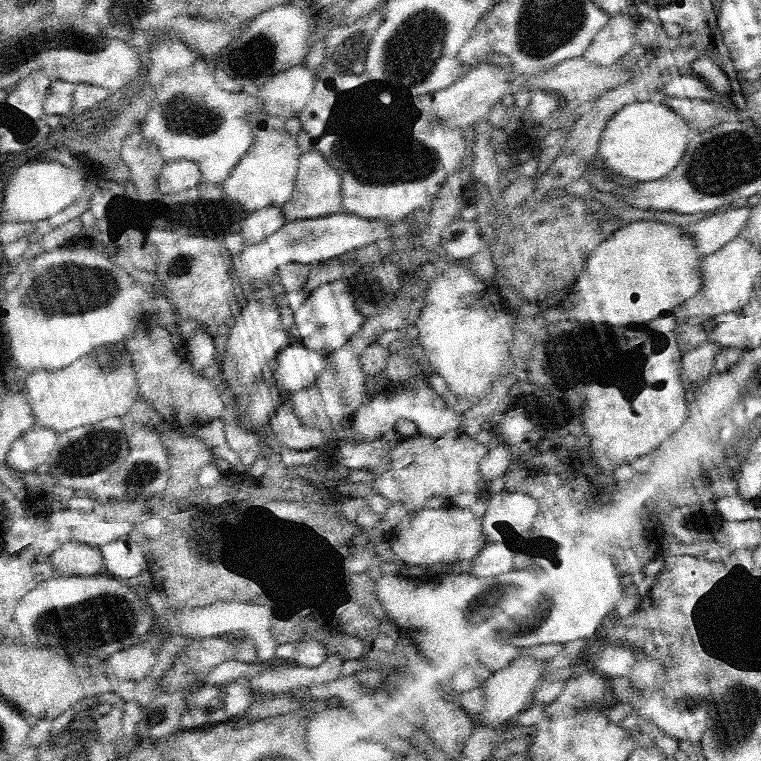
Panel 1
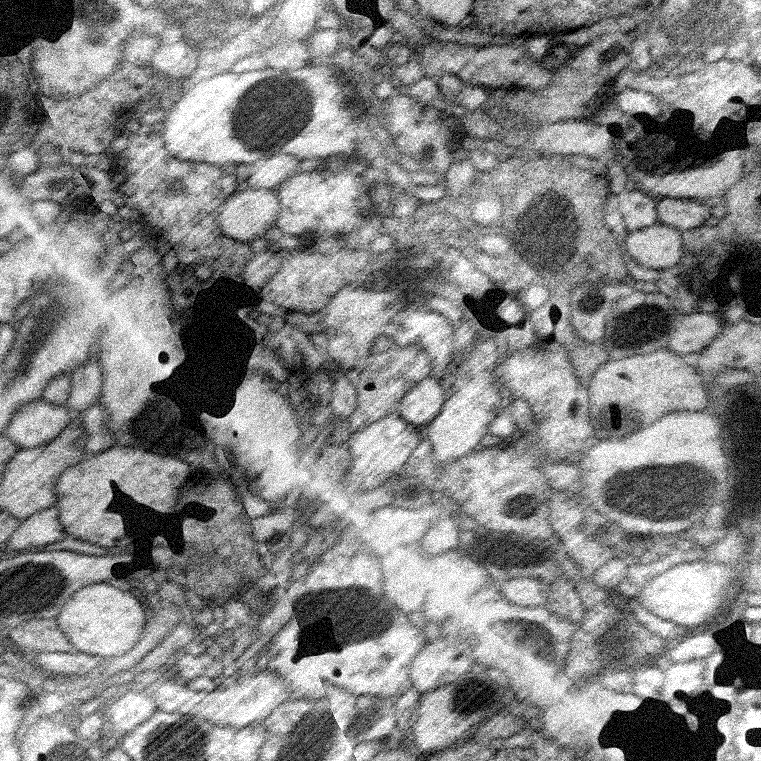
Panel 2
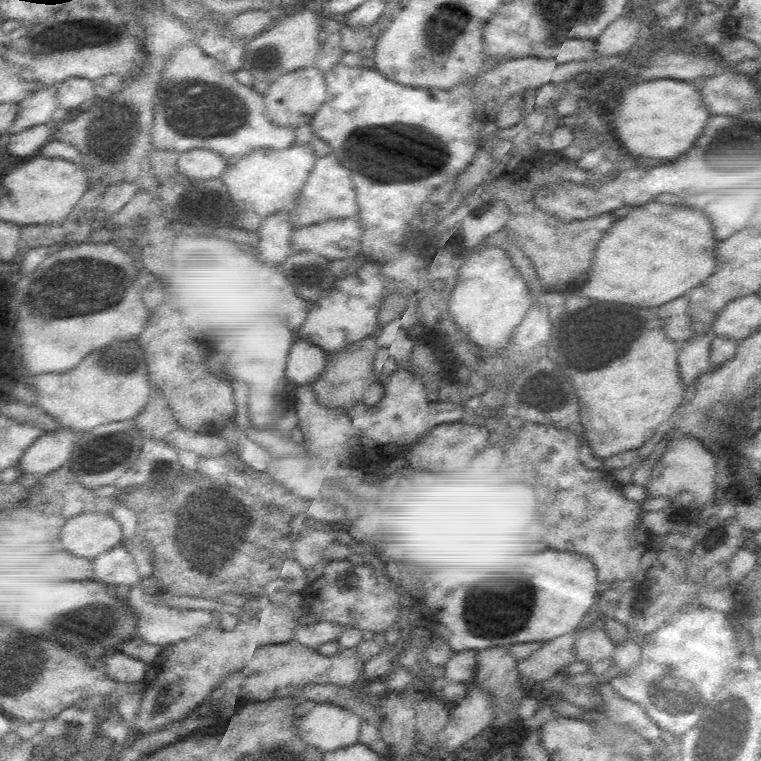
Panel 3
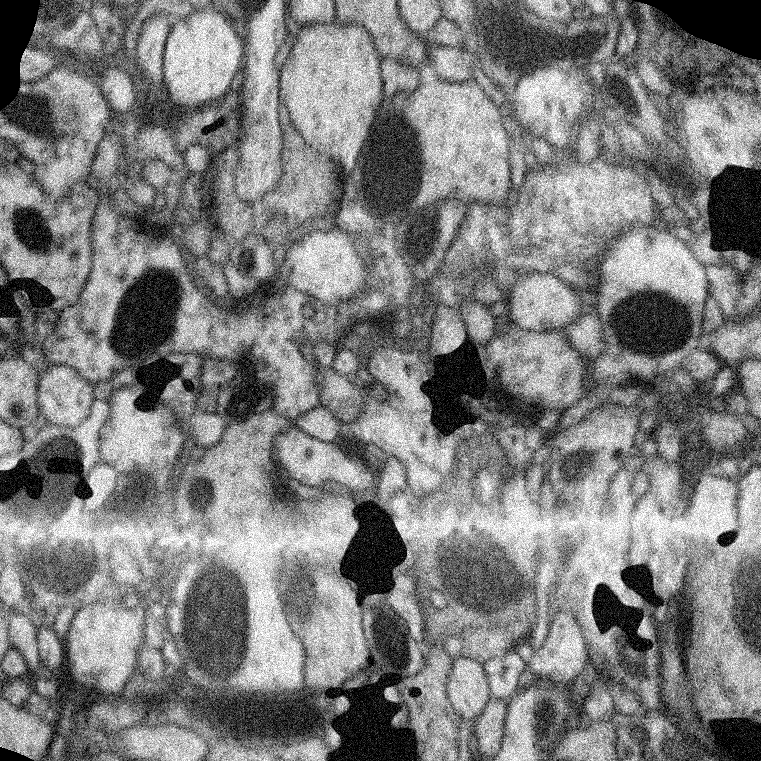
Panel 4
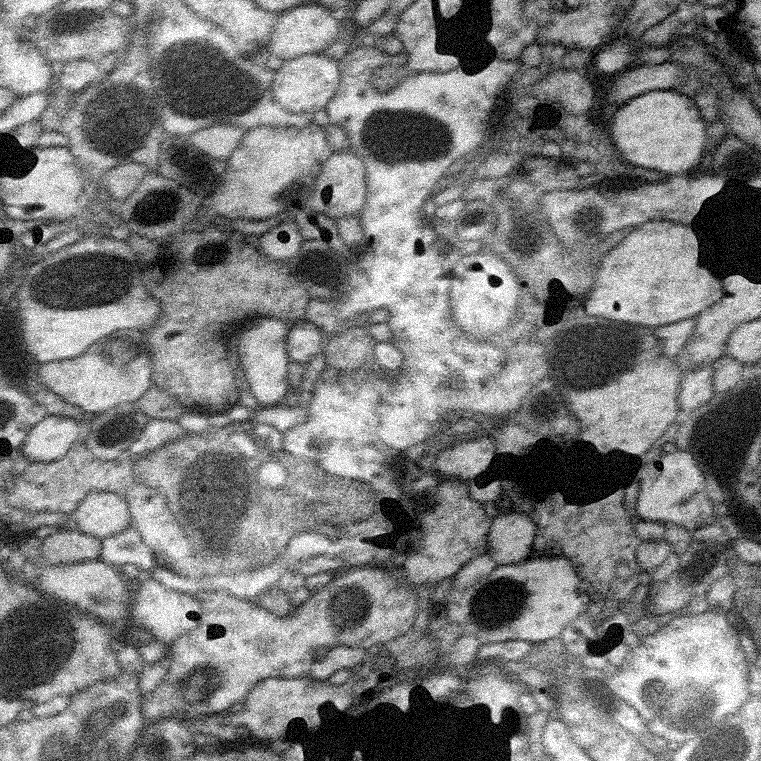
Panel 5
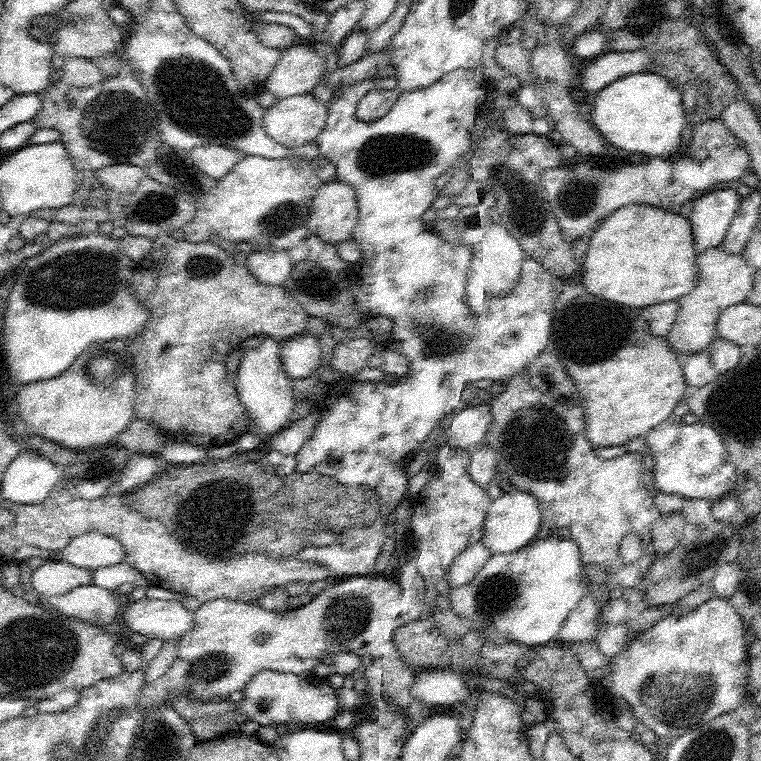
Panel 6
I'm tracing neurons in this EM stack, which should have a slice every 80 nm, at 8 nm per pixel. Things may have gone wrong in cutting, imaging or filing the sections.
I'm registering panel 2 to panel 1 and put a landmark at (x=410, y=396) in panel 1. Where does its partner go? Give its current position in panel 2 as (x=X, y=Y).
(x=313, y=362)

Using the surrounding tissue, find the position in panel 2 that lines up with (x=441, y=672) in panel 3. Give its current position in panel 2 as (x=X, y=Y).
(x=338, y=45)

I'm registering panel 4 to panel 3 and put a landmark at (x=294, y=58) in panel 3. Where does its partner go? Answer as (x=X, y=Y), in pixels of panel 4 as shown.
(x=26, y=384)

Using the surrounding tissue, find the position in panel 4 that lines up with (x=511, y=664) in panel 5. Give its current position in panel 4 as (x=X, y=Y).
(x=727, y=319)

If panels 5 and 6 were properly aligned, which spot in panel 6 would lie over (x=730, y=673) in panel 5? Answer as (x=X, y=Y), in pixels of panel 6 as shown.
(x=723, y=669)

